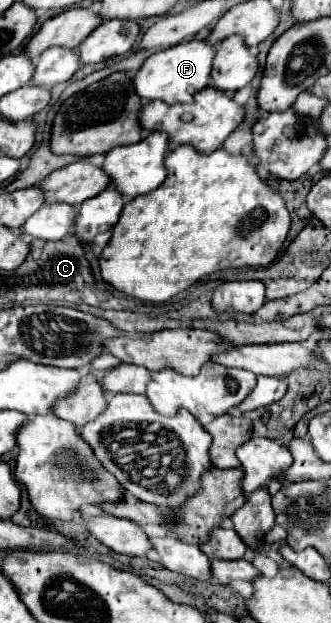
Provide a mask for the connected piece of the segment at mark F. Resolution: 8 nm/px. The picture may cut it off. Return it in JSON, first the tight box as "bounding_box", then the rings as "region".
{"bounding_box":[133,40,217,102],"region":[[[191,40],[167,50],[151,54],[137,76],[133,78],[135,92],[145,100],[163,100],[163,102],[193,102],[193,96],[209,84],[213,58],[217,48],[205,40]]]}

